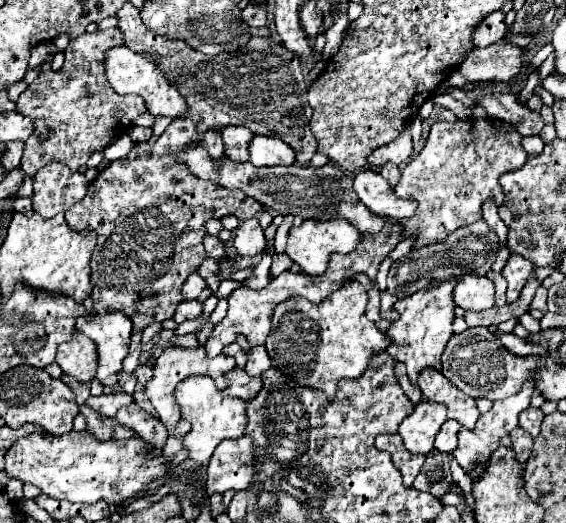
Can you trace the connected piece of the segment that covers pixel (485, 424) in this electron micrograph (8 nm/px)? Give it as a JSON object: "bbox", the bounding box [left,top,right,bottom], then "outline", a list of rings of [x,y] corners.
{"bbox":[453,380,535,480],"outline":[[[527,380],[525,386],[523,386],[523,390],[521,390],[519,394],[509,396],[509,398],[505,398],[505,400],[497,400],[497,402],[493,404],[493,408],[477,420],[475,430],[465,430],[465,428],[461,428],[461,432],[459,432],[459,446],[457,446],[457,450],[453,452],[453,458],[459,462],[459,466],[465,470],[465,474],[467,474],[469,478],[473,478],[473,480],[481,478],[481,474],[483,474],[485,468],[487,468],[487,462],[489,462],[491,454],[499,448],[501,442],[503,442],[503,446],[509,446],[509,444],[511,444],[509,432],[517,426],[519,414],[521,414],[525,408],[529,408],[531,398],[533,398],[533,392],[535,392],[535,386],[533,386],[533,382]]]}

